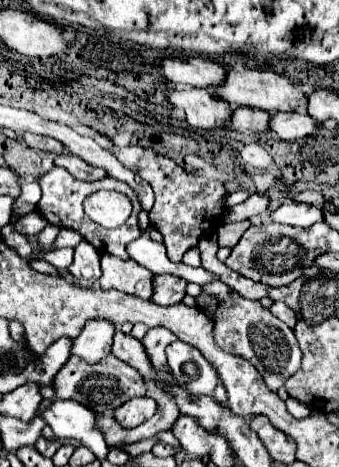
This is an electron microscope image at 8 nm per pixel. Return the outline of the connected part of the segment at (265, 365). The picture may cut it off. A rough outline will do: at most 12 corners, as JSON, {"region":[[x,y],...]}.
{"region":[[222,281],[196,301],[220,349],[278,391],[300,369],[294,331]]}

